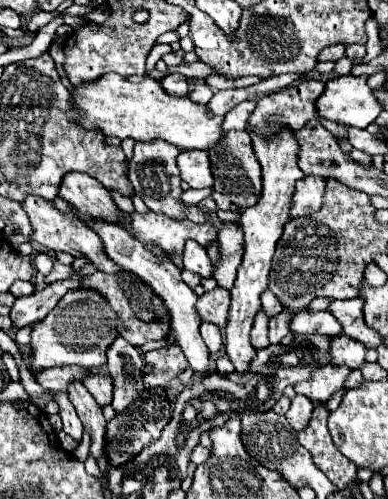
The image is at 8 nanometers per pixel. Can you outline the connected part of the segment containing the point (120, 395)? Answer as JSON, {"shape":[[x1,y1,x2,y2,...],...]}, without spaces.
{"shape":[[116,337,106,351,108,371,114,379,114,411,126,411,138,393,144,391,142,385,142,355,124,337]]}

